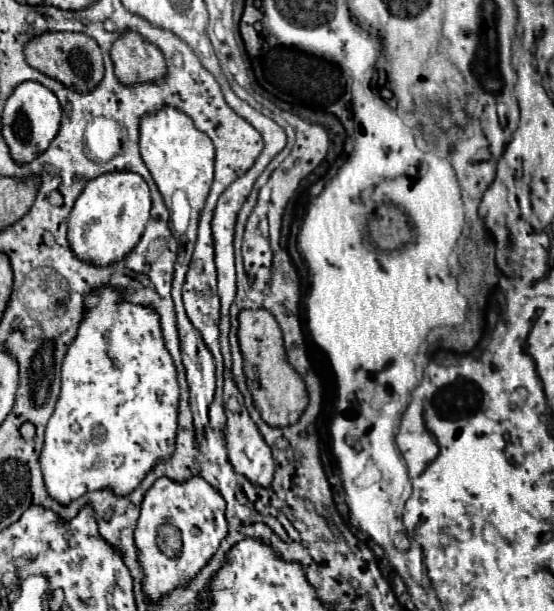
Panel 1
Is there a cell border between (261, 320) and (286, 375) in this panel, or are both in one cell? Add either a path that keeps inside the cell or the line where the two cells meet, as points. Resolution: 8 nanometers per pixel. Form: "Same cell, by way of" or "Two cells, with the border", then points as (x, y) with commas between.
Same cell, by way of (269, 329)

